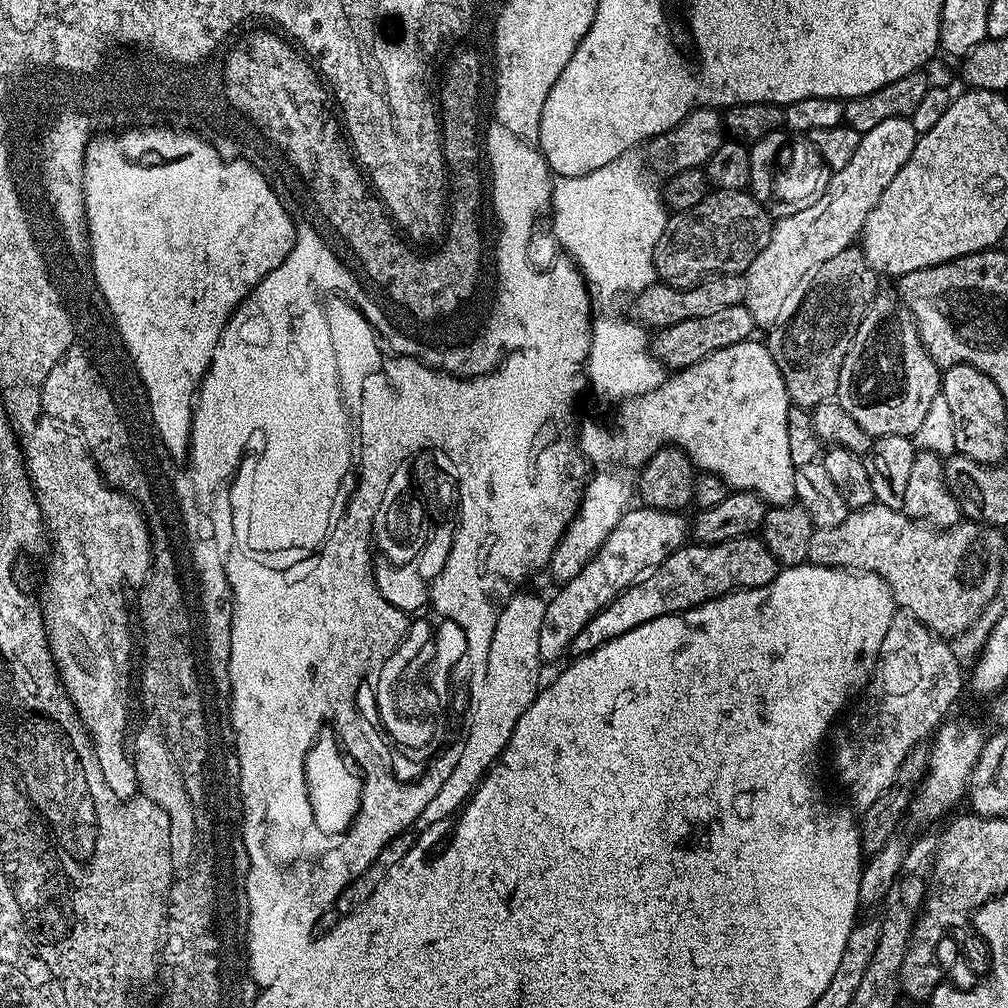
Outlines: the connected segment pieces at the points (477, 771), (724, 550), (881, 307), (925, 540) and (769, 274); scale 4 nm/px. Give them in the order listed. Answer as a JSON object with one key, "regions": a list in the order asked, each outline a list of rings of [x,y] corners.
{"regions":[[[[517,591],[516,595],[504,601],[498,613],[498,623],[494,626],[494,638],[490,638],[493,657],[484,665],[493,673],[491,683],[494,688],[496,686],[496,693],[493,696],[481,694],[474,702],[470,702],[466,710],[468,737],[460,744],[458,766],[450,770],[450,778],[442,782],[442,790],[438,790],[438,794],[434,794],[433,800],[427,804],[426,810],[422,810],[421,821],[451,821],[463,809],[480,781],[487,776],[488,769],[504,753],[504,748],[514,734],[514,726],[518,726],[518,718],[526,714],[542,687],[538,633],[542,631],[542,618],[546,618],[546,600],[545,597],[531,596],[524,591]]],[[[755,535],[734,538],[717,544],[689,543],[687,546],[679,548],[674,554],[670,554],[670,558],[662,561],[643,580],[637,580],[620,595],[615,596],[601,612],[594,614],[594,618],[590,618],[590,622],[586,622],[586,626],[582,626],[578,638],[574,638],[574,642],[570,642],[568,652],[573,657],[585,656],[598,650],[598,646],[634,630],[634,626],[642,626],[642,622],[650,622],[654,618],[669,616],[675,612],[685,612],[688,608],[696,608],[700,604],[716,600],[719,596],[725,596],[728,592],[742,588],[766,586],[770,582],[774,582],[777,571],[778,565],[774,554],[770,554],[763,539],[757,538]]],[[[877,295],[844,358],[835,399],[873,438],[912,438],[925,421],[931,402],[941,392],[941,369],[924,349],[916,319],[895,295]]],[[[873,502],[868,508],[857,508],[849,511],[848,517],[842,522],[838,522],[838,526],[830,526],[829,528],[816,528],[810,538],[810,546],[808,547],[807,563],[817,564],[818,566],[826,566],[827,568],[843,568],[851,570],[857,574],[861,572],[873,572],[876,576],[881,576],[883,580],[892,587],[892,596],[896,600],[897,605],[907,615],[917,616],[936,636],[941,638],[958,638],[963,635],[973,624],[985,613],[984,607],[997,597],[1000,591],[1000,579],[1006,571],[1004,564],[1004,536],[999,527],[989,526],[979,522],[961,522],[953,528],[947,530],[933,530],[931,527],[925,526],[919,520],[912,520],[899,508],[887,508],[881,504]]],[[[902,116],[886,118],[886,122],[861,135],[854,158],[850,158],[849,164],[842,166],[842,170],[833,172],[828,189],[818,202],[814,202],[814,206],[779,217],[773,223],[766,250],[754,258],[746,273],[743,299],[748,304],[753,325],[761,324],[764,330],[771,330],[796,315],[802,298],[812,289],[818,266],[857,243],[870,210],[874,210],[874,206],[878,206],[878,198],[882,198],[882,190],[886,190],[894,174],[906,166],[917,135],[911,119]]]]}

